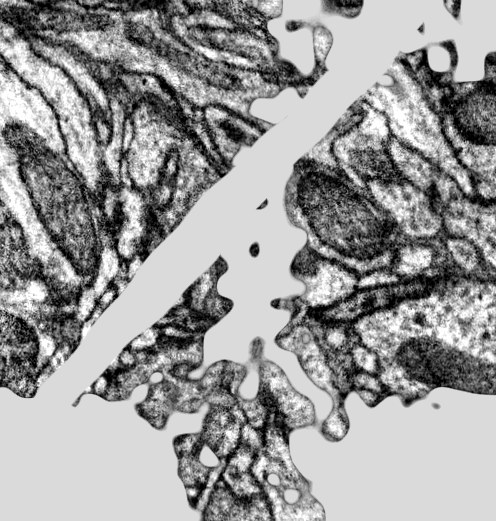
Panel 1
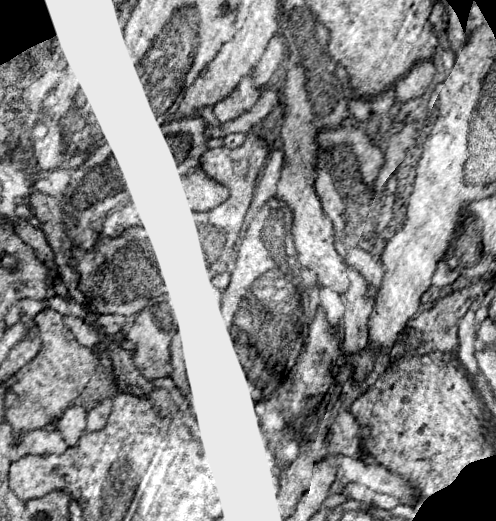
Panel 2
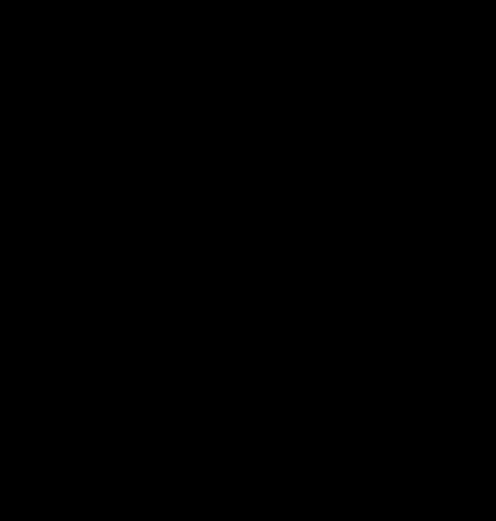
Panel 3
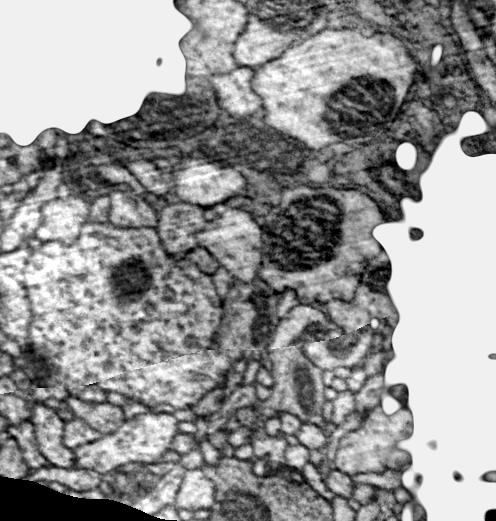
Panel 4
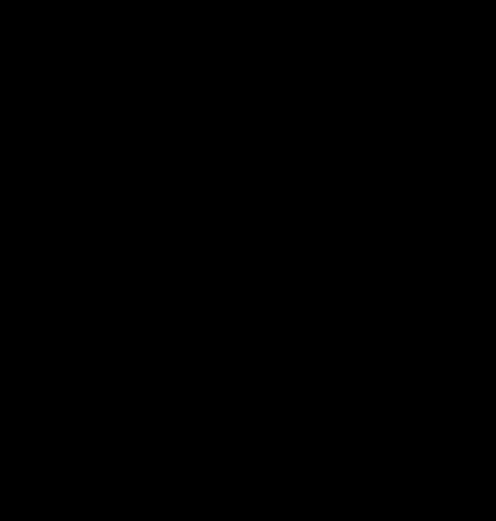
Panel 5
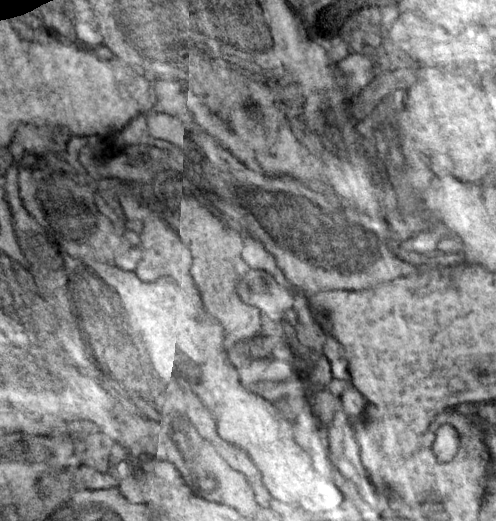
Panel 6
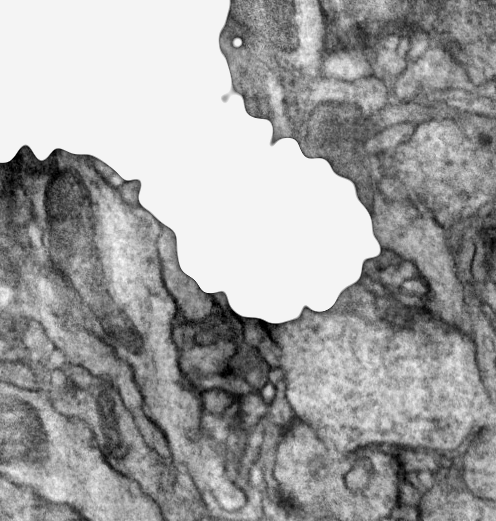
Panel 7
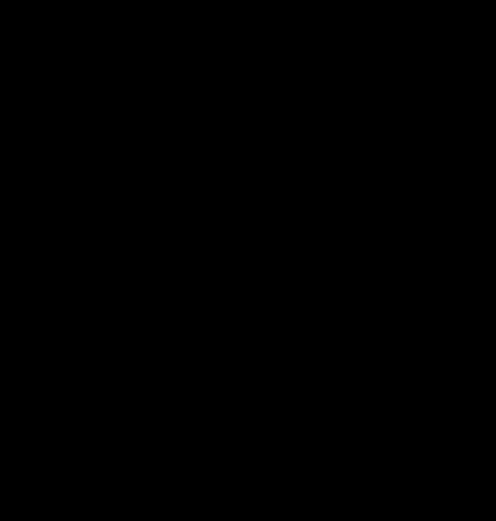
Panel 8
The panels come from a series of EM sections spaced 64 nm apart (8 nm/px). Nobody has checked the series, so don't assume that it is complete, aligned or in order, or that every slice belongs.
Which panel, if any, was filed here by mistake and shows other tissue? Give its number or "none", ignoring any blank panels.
4

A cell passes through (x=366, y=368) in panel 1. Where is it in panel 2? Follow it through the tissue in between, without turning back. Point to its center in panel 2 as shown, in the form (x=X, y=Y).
(x=97, y=418)

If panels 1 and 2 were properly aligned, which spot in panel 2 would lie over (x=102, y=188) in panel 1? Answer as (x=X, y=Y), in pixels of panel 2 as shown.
(x=174, y=135)

